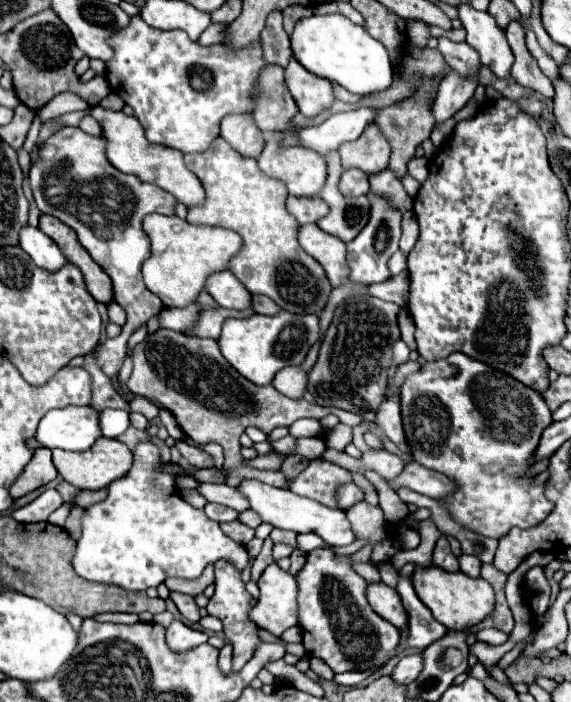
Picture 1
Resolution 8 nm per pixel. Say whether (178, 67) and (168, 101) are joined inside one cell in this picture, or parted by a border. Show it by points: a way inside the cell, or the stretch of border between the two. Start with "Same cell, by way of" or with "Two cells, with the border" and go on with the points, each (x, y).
Same cell, by way of (172, 77), (160, 87)

